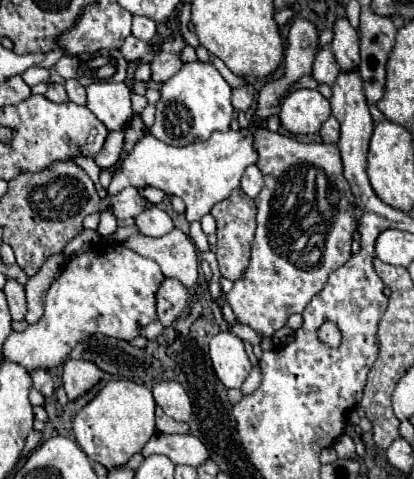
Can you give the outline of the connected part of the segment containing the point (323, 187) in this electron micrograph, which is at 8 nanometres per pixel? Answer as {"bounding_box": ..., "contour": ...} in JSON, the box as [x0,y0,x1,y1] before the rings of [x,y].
{"bounding_box":[226,126,356,336],"contour":[[[260,126],[254,130],[254,148],[258,152],[256,166],[264,176],[264,188],[256,196],[258,228],[252,242],[250,266],[244,276],[234,282],[234,288],[226,294],[226,298],[242,324],[272,336],[284,326],[290,314],[304,310],[310,298],[322,290],[330,272],[346,264],[352,254],[350,242],[356,220],[350,202],[352,194],[342,176],[342,160],[336,144],[302,144],[290,136],[282,136]]]}

